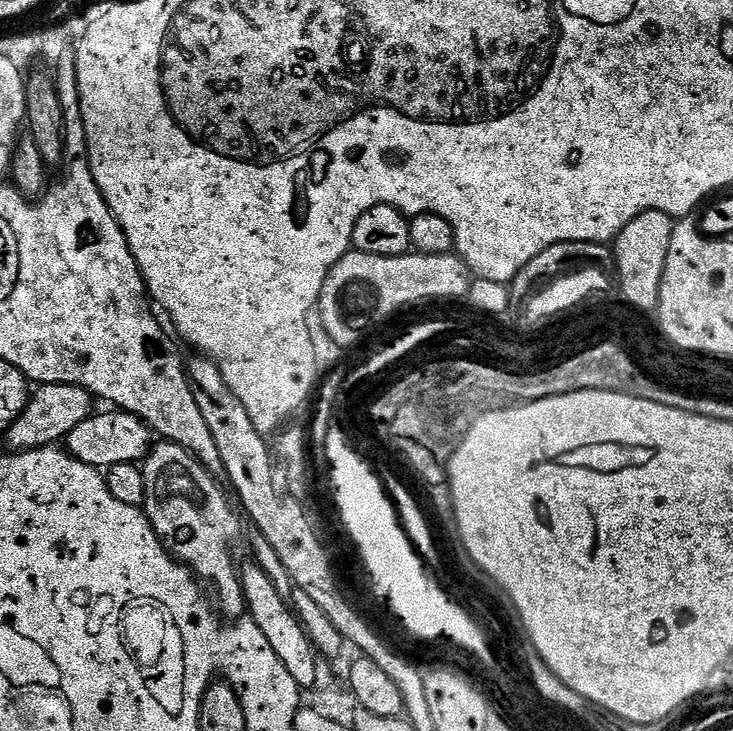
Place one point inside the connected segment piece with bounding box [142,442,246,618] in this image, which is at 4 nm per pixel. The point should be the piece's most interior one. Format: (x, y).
(205, 538)

